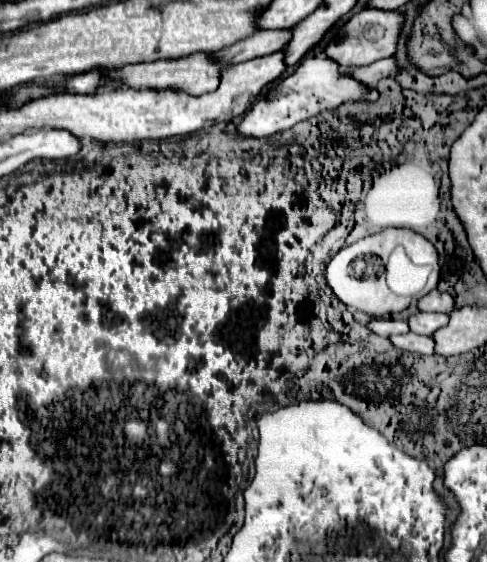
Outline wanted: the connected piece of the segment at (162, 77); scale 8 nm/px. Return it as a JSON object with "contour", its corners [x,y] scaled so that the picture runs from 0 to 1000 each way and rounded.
{"contour":[[[398,94],[386,101],[366,101],[366,105],[329,105],[312,112],[279,112],[279,116],[255,116],[242,126],[226,126],[230,137],[242,137],[259,144],[263,155],[271,158],[296,158],[296,155],[316,155],[316,158],[370,158],[386,162],[398,169],[444,162],[452,148],[452,123],[456,116],[444,116],[439,109],[427,109],[431,94]]]}

